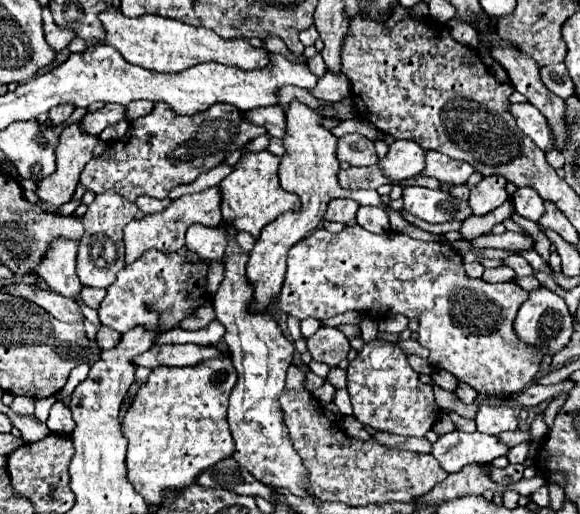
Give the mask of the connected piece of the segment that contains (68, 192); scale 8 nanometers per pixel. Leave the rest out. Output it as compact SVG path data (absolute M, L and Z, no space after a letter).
M74 122L70 124L68 128L62 130L60 134L60 144L58 144L58 150L56 150L56 172L48 178L44 178L42 182L38 182L38 196L42 200L42 208L48 210L48 212L56 212L60 204L64 202L70 202L72 200L72 194L78 186L78 178L80 178L80 172L82 168L92 160L92 152L94 148L98 146L98 136L90 136L86 132L82 132L82 126L80 122Z

